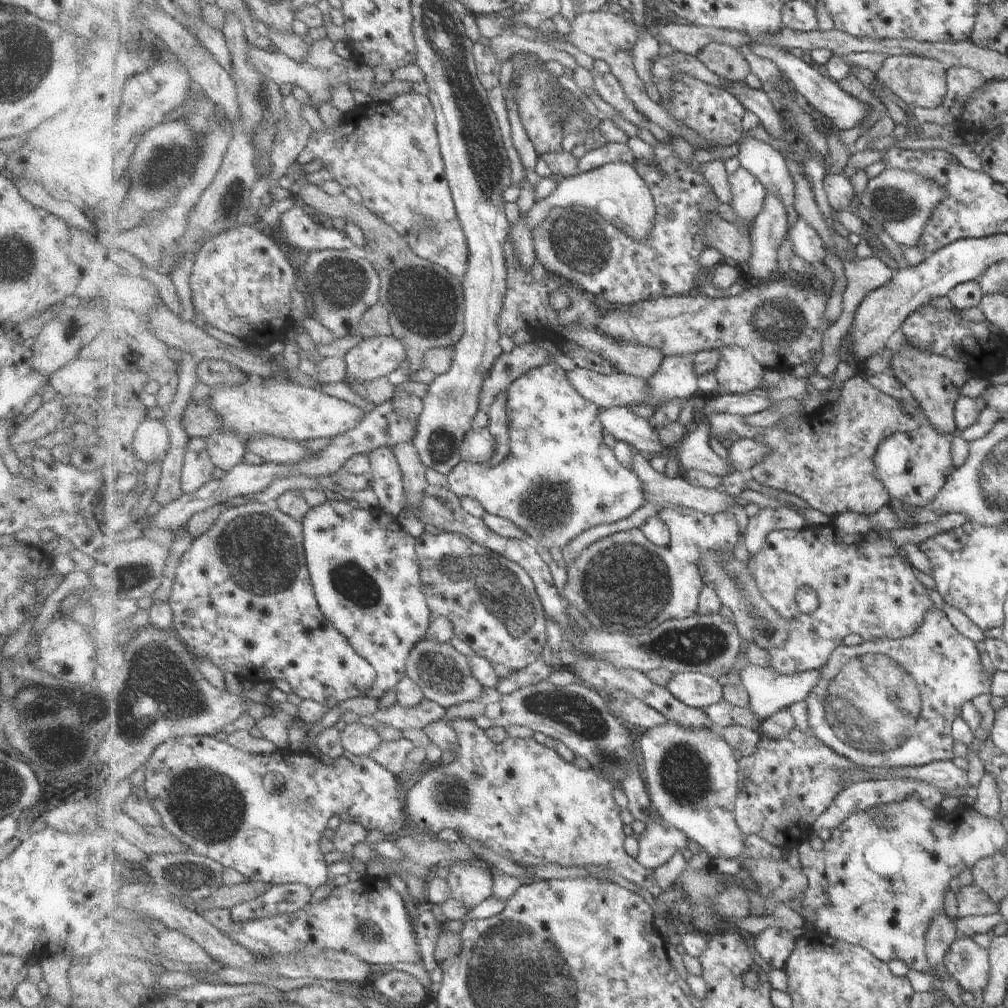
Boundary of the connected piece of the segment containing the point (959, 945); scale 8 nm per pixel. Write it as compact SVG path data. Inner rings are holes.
M959 937L945 953L942 965L945 966L945 970L951 974L963 992L969 991L972 996L975 996L975 1000L981 1000L981 992L984 991L989 978L990 966L987 950L976 945L971 937Z

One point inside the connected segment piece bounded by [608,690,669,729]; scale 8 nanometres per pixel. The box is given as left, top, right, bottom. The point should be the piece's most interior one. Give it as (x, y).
(629, 708)

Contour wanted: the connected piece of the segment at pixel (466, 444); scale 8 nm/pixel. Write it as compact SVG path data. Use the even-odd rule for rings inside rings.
M471 427L464 436L460 455L463 461L481 465L492 455L495 444L494 436L486 427Z

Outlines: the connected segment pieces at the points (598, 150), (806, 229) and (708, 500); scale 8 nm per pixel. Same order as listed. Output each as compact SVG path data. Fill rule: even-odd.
M627 142L606 143L589 147L587 153L578 160L578 165L582 173L621 161L634 166L636 159L634 150Z
M799 218L790 226L787 235L797 256L813 263L825 258L827 251L824 240L808 222Z
M629 447L631 450L632 456L632 469L642 478L644 482L644 487L648 492L648 502L657 506L665 506L669 508L672 505L679 504L681 508L690 508L696 510L697 512L713 515L717 513L730 510L731 503L734 503L734 500L737 497L732 497L727 493L721 492L717 489L706 489L705 487L696 487L691 485L691 483L686 480L684 477L667 477L664 473L659 473L653 468L651 464L642 452L639 452L637 449Z

